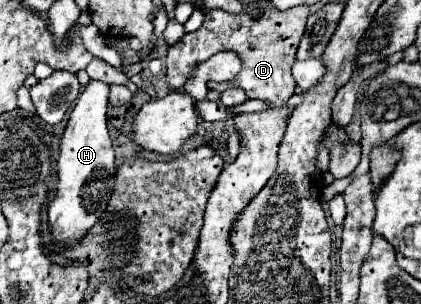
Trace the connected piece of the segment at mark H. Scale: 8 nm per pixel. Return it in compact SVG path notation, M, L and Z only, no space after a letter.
M89 82L79 94L61 138L61 148L57 158L59 182L57 182L55 198L51 200L47 210L53 240L59 244L73 244L79 238L83 238L107 208L107 202L113 192L111 188L95 188L99 180L105 182L115 176L115 152L111 146L107 120L105 120L107 98L109 98L107 84Z

